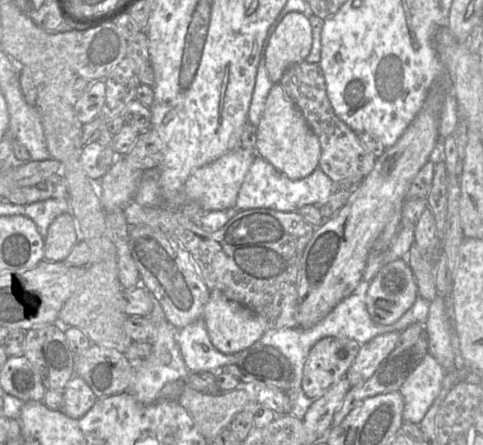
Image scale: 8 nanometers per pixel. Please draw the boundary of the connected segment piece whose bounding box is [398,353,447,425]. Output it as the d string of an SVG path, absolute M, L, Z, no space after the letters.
M429 353L422 358L398 390L404 399L403 418L405 422L418 425L422 421L442 389L446 372L447 371Z

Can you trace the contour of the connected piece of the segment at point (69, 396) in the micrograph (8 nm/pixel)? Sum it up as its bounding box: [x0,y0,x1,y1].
[61,376,98,419]

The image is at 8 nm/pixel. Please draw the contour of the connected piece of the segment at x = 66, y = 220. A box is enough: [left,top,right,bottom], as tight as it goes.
[44,213,81,261]

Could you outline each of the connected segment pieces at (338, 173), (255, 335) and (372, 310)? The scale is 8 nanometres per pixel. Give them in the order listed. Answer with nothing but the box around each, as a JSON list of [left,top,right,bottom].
[[279,61,377,182],[203,290,267,354],[365,259,419,325]]

